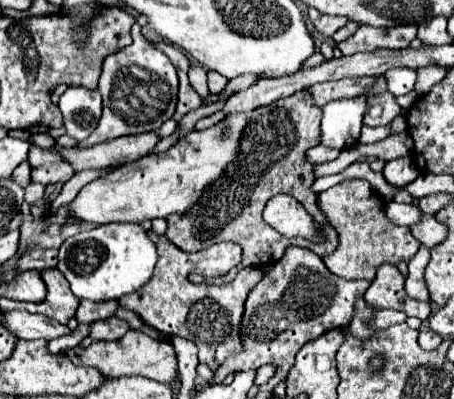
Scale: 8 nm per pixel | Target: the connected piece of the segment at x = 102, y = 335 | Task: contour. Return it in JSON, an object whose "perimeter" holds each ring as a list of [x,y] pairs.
{"perimeter":[[[108,317],[108,319],[100,319],[88,325],[90,327],[90,337],[94,341],[102,339],[102,341],[116,341],[120,337],[124,337],[124,333],[128,331],[128,323],[118,319],[118,317]]]}

